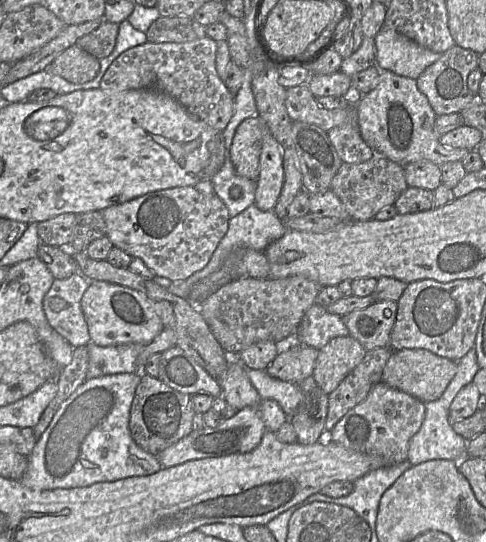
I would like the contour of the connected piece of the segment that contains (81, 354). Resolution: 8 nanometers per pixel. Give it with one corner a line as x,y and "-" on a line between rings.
81,346
73,349
71,362
61,369
56,383
57,392
53,400
48,404
38,423
33,427
37,439
49,426
54,414
65,401
85,380
89,365
89,347

